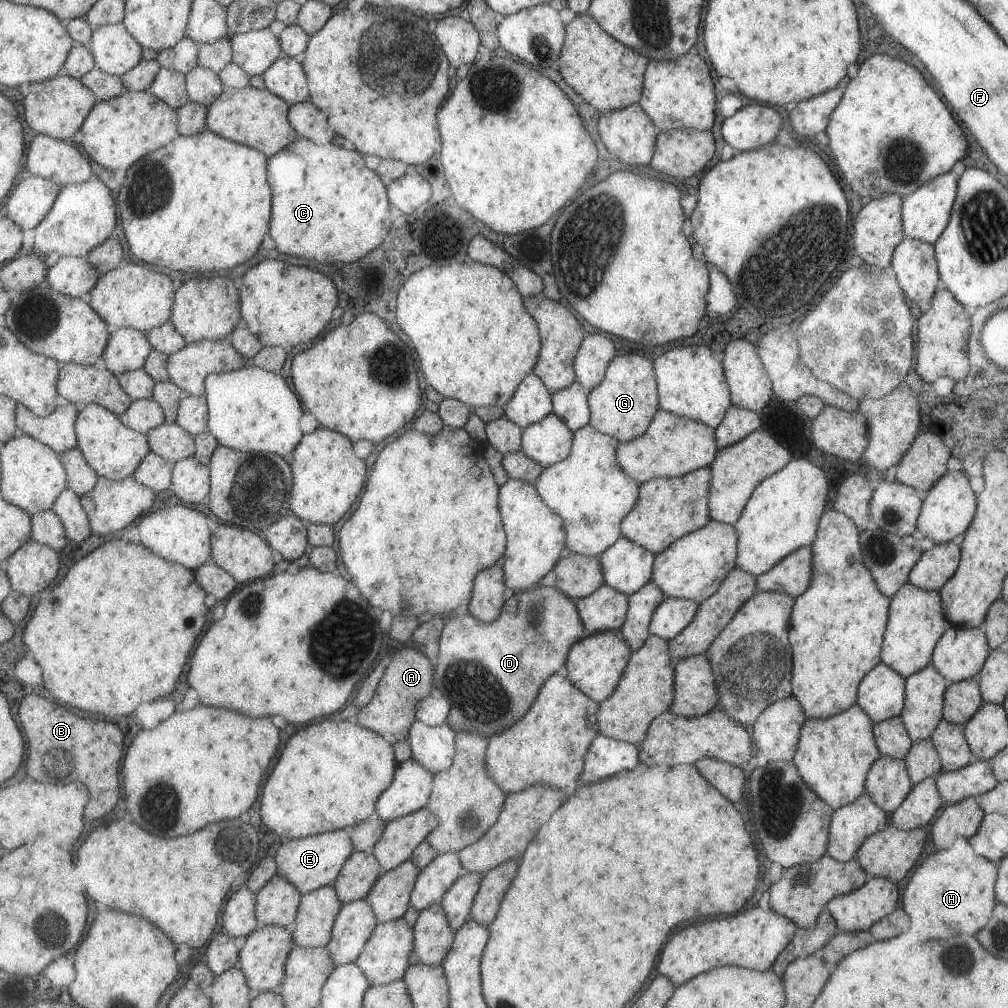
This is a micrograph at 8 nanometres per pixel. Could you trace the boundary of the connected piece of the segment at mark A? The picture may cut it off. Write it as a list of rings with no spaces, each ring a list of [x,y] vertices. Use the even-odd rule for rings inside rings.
[[[405,647],[391,659],[385,676],[381,679],[375,698],[360,709],[356,721],[383,735],[391,744],[410,737],[411,727],[417,720],[418,704],[436,691],[436,667],[417,648]]]

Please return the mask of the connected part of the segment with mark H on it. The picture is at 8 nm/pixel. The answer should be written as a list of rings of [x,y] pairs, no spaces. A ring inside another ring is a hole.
[[[965,837],[955,838],[945,850],[937,849],[909,874],[909,882],[901,892],[901,906],[910,920],[907,931],[919,934],[923,942],[951,938],[951,934],[959,932],[975,936],[987,924],[997,903],[994,897],[996,876],[996,865],[975,854]]]

